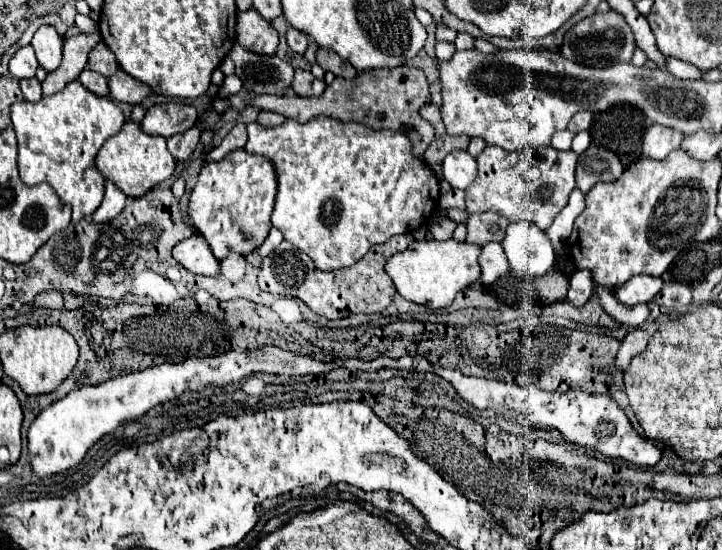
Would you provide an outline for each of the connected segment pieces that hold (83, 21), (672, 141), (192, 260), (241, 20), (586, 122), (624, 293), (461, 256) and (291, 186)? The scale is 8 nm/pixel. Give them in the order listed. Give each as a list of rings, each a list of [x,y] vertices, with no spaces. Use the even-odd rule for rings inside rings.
[[[77,12],[77,16],[75,16],[75,26],[77,26],[81,32],[93,32],[93,30],[97,30],[97,22],[89,20],[89,16],[79,14],[79,12]]]
[[[653,124],[647,128],[647,132],[643,136],[643,154],[649,158],[655,158],[655,160],[663,160],[669,152],[679,148],[683,138],[685,138],[685,134],[675,128]]]
[[[195,234],[187,240],[181,240],[173,248],[173,258],[193,274],[203,274],[203,276],[221,274],[219,260],[213,256],[205,238],[199,236],[199,234]]]
[[[253,8],[237,14],[237,42],[255,54],[275,54],[279,36],[275,28]]]
[[[577,112],[571,120],[569,120],[569,126],[567,130],[571,132],[581,132],[581,130],[589,130],[591,126],[591,120],[593,120],[593,114],[591,112]]]
[[[635,276],[627,280],[627,284],[621,284],[619,288],[613,288],[619,302],[635,306],[635,304],[647,304],[653,302],[655,294],[661,290],[663,280],[651,278],[651,276]]]
[[[453,238],[445,242],[437,240],[413,240],[407,250],[393,254],[387,258],[385,272],[391,276],[397,292],[415,304],[427,306],[431,310],[441,310],[447,308],[455,294],[465,290],[469,284],[479,280],[481,268],[479,268],[479,252],[481,246],[477,244],[467,244],[467,242],[457,242]]]
[[[317,116],[305,124],[285,120],[279,126],[267,128],[259,122],[249,122],[247,142],[243,148],[271,160],[279,178],[271,224],[283,232],[285,240],[307,252],[319,270],[353,266],[355,260],[361,260],[371,246],[387,242],[395,234],[419,228],[437,206],[439,192],[435,190],[435,194],[431,194],[437,178],[423,160],[417,160],[411,154],[411,142],[403,136],[403,132],[373,130],[363,124],[339,122],[327,116]]]

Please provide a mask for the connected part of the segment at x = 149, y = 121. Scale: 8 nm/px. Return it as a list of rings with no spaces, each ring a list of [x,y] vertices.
[[[155,104],[147,110],[145,118],[141,120],[141,128],[149,136],[175,136],[189,128],[193,128],[197,122],[197,110],[189,104]]]

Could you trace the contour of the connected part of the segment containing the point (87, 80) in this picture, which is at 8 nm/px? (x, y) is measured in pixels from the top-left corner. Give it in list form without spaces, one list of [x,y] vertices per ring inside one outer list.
[[[85,68],[85,70],[81,72],[79,82],[81,82],[87,90],[95,92],[97,96],[107,96],[107,78],[101,76],[101,74],[97,74],[97,72],[93,72],[93,70],[89,70],[89,68]]]

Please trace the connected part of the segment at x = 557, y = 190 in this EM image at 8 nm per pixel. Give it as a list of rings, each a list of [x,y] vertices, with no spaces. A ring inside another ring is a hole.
[[[485,146],[485,150],[477,156],[477,176],[475,182],[465,190],[467,200],[467,212],[479,214],[479,212],[497,212],[505,216],[509,222],[517,220],[529,220],[539,230],[547,230],[553,222],[553,218],[567,206],[569,194],[575,188],[575,162],[577,154],[573,150],[555,150],[555,148],[523,148],[519,152],[507,152],[499,146]]]

